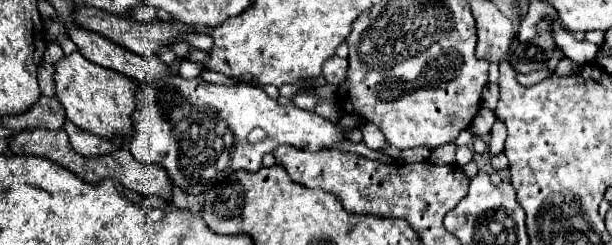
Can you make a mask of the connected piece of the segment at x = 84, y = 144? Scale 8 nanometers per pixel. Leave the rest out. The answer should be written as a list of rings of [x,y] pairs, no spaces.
[[[71,121],[65,123],[65,131],[67,131],[67,135],[69,135],[71,147],[73,147],[77,153],[85,155],[85,157],[107,155],[107,153],[111,153],[111,151],[115,151],[115,149],[121,147],[121,143],[115,143],[115,139],[113,139],[113,141],[107,141],[107,139],[101,139],[101,137],[97,137],[97,135],[91,135],[91,133],[79,129],[77,125],[73,125]]]

